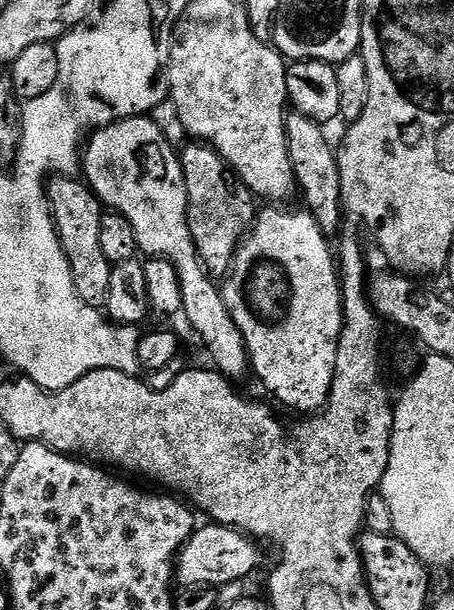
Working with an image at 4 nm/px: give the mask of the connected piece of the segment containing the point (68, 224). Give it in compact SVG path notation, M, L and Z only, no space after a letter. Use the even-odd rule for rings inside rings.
M56 176L47 183L48 204L52 210L52 221L56 223L56 234L64 249L64 255L72 269L76 291L86 304L96 304L107 299L113 263L109 262L100 243L100 219L102 203L92 193L91 186L83 181L75 182L68 176ZM56 178L56 179L55 179ZM53 181L53 182L52 182Z

